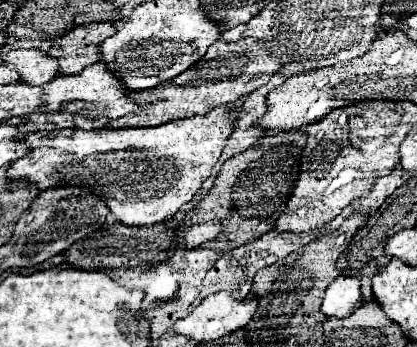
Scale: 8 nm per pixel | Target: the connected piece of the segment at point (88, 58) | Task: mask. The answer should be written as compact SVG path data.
M110 22L82 24L56 40L48 54L60 60L62 74L80 74L86 66L102 60L100 44L112 34L116 34L116 28Z

